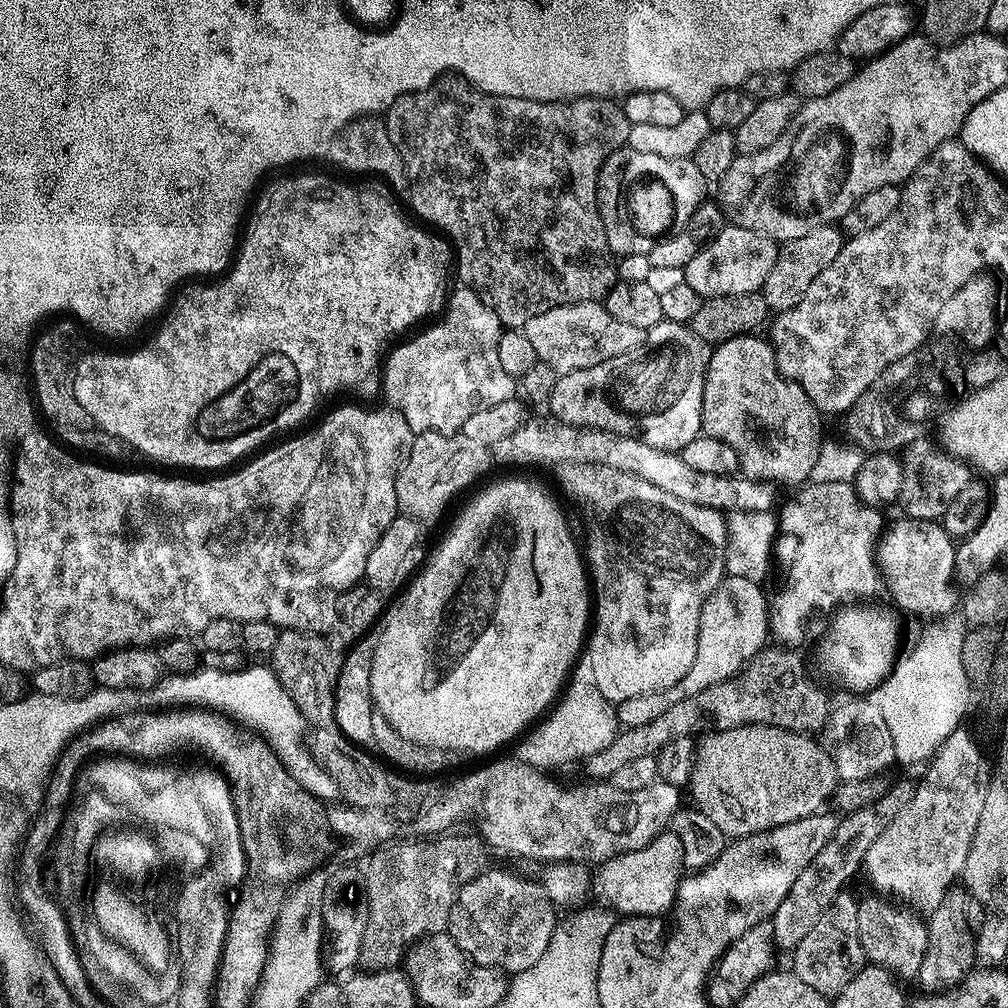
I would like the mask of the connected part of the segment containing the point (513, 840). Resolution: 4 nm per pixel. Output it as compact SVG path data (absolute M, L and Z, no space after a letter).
M517 758L511 760L492 760L489 764L484 764L481 768L476 768L473 772L468 772L456 785L452 788L452 816L456 820L469 820L478 833L479 839L483 841L489 849L497 848L500 852L509 852L512 856L522 856L526 860L544 860L543 862L571 862L573 864L583 864L585 866L600 866L605 860L626 854L630 850L642 850L642 846L646 846L657 834L665 831L669 825L672 815L681 807L680 795L681 789L670 786L663 782L657 782L643 788L642 790L634 790L627 792L626 790L618 790L613 788L608 782L588 782L585 788L563 788L556 780L551 780L551 775L545 774L537 768L532 768L526 762Z

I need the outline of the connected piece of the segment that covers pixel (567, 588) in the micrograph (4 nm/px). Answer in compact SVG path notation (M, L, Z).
M500 480L497 484L482 489L461 510L448 537L437 546L428 565L419 572L420 569L403 589L404 597L393 608L391 605L387 609L386 619L380 628L378 650L374 650L374 666L370 674L372 702L376 711L382 713L399 739L409 740L418 746L449 748L467 754L492 752L495 748L502 747L507 740L515 741L533 721L543 717L553 701L561 695L573 665L585 647L586 633L590 628L590 580L586 575L581 549L580 552L576 549L576 540L568 529L568 520L564 517L563 510L556 505L556 500L550 493L543 492L538 485L531 484L528 480Z

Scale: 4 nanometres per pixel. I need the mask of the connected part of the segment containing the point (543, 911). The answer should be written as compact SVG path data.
M481 871L469 884L462 886L452 907L446 931L473 964L499 968L505 974L515 974L526 970L526 966L534 966L534 962L542 958L542 950L546 950L550 934L554 934L556 929L558 912L539 883L522 880L510 872L488 871Z

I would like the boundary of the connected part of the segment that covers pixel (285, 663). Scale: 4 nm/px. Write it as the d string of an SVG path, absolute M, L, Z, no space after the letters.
M284 630L280 633L278 646L274 646L270 657L270 667L276 673L280 684L290 694L292 701L296 703L296 709L305 721L316 723L316 726L328 726L333 723L332 711L334 710L334 694L336 693L336 672L334 671L334 660L331 656L333 649L324 648L325 637L311 632L294 632Z

